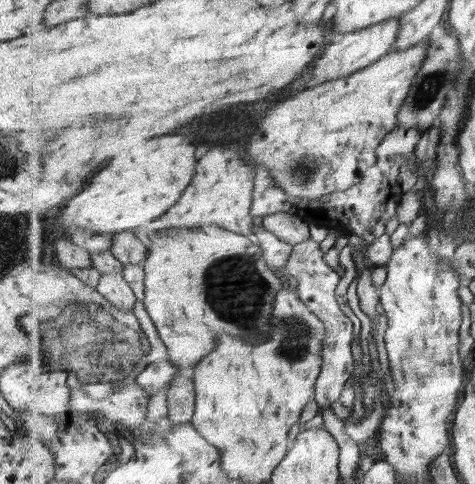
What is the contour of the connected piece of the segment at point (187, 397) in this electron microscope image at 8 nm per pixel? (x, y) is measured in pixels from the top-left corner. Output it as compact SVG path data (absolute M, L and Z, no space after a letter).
M176 376L168 390L168 418L172 424L185 424L192 420L196 409L194 380Z

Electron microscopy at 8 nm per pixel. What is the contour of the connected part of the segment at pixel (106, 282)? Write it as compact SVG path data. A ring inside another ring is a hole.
M123 272L101 274L96 289L115 308L123 312L134 312L138 299Z

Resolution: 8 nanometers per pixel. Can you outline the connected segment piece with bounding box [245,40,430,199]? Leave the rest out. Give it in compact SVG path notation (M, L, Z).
M427 40L407 50L391 50L352 75L321 83L297 94L295 100L289 98L281 102L277 108L269 110L267 118L259 123L261 126L257 134L253 134L247 144L247 162L267 167L276 183L291 197L319 198L337 190L347 190L361 182L369 168L377 164L379 144L398 126L399 111L411 93L414 80L424 68L429 49L430 42Z

